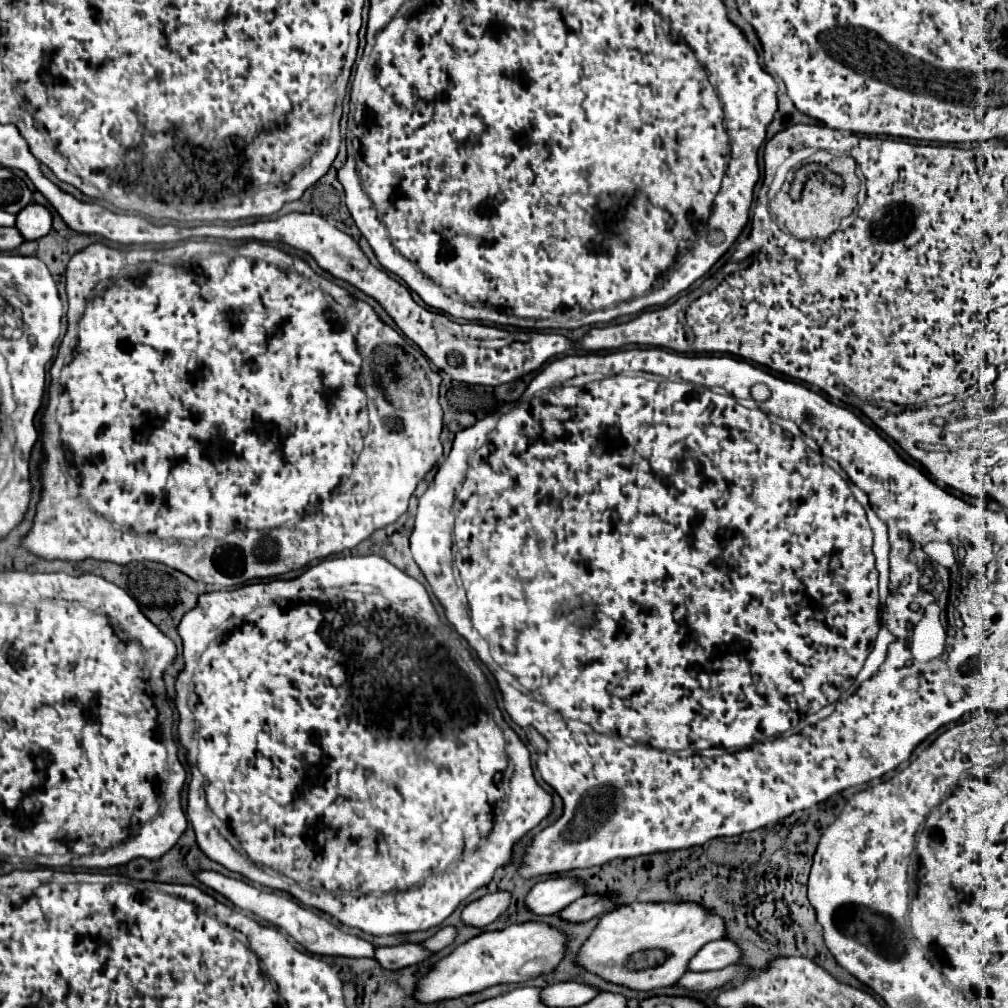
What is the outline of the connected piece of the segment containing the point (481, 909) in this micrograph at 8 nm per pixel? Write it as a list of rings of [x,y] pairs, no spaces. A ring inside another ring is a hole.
[[[496,892],[496,894],[486,894],[476,902],[470,902],[464,910],[462,910],[462,920],[464,924],[470,926],[478,926],[484,928],[490,922],[494,922],[502,912],[508,910],[512,900],[510,892]]]

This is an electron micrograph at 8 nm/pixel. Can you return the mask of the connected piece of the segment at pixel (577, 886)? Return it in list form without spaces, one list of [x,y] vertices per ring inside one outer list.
[[[548,878],[544,882],[538,882],[530,894],[526,896],[526,906],[534,914],[558,914],[574,900],[586,896],[586,886],[582,880],[574,878]]]

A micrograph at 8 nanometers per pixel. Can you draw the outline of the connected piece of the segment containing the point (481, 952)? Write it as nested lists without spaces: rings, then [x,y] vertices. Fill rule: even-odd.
[[[522,922],[512,924],[504,930],[482,932],[460,944],[450,956],[434,964],[434,968],[418,982],[416,998],[424,1004],[458,998],[464,994],[480,992],[488,986],[506,982],[526,982],[540,974],[550,974],[564,958],[568,944],[568,934],[546,924],[546,922]]]

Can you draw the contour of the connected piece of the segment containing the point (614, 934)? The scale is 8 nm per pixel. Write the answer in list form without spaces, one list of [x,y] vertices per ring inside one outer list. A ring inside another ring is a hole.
[[[632,902],[600,918],[576,962],[614,984],[654,990],[676,984],[688,972],[688,960],[704,944],[726,936],[724,918],[698,902]]]

